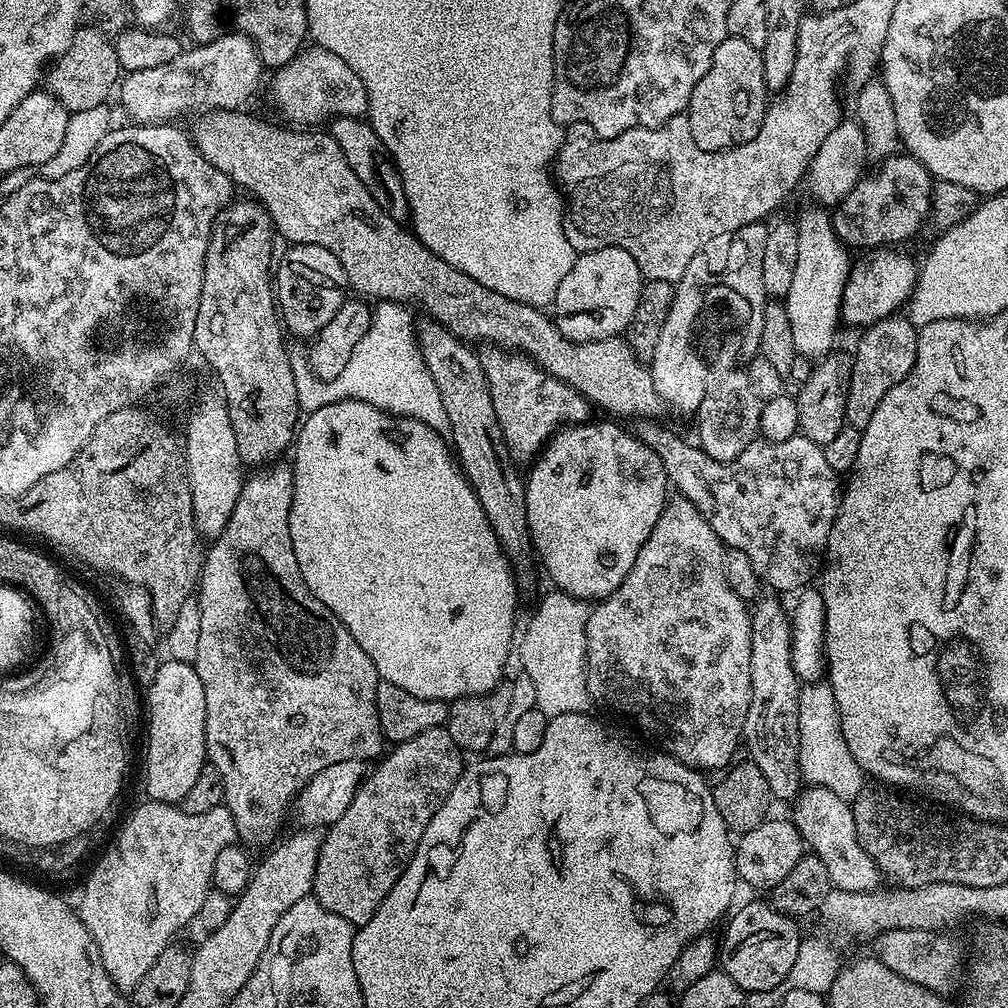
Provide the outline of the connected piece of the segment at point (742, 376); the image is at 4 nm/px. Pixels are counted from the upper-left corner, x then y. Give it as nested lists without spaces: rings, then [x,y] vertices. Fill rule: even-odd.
[[[747,371],[728,372],[717,379],[702,398],[702,406],[694,413],[696,432],[700,435],[698,447],[718,462],[730,462],[742,454],[761,435],[760,412],[762,401],[750,386]]]

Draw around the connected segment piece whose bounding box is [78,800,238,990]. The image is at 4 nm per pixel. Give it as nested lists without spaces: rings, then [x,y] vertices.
[[[148,800],[143,802],[128,816],[128,821],[120,828],[120,833],[116,836],[116,841],[109,846],[104,852],[104,857],[97,862],[92,868],[92,873],[88,876],[88,881],[84,884],[84,893],[80,896],[80,904],[78,903],[78,911],[82,922],[86,926],[86,930],[90,930],[90,934],[94,938],[94,942],[100,951],[102,958],[102,966],[106,966],[106,974],[110,974],[113,984],[120,990],[136,989],[146,972],[150,970],[154,962],[158,961],[158,954],[165,952],[173,943],[172,940],[176,936],[179,928],[184,928],[188,923],[195,921],[202,910],[202,902],[206,902],[206,894],[212,888],[212,875],[214,874],[214,862],[218,862],[218,854],[222,854],[222,850],[226,850],[228,844],[237,843],[236,823],[230,814],[230,810],[226,807],[215,808],[214,810],[206,810],[206,814],[186,814],[179,806],[174,804],[163,804],[157,800]]]

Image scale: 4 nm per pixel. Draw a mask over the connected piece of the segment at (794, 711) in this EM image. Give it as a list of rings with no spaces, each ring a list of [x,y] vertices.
[[[761,595],[750,608],[750,710],[746,714],[742,744],[745,749],[748,747],[750,763],[762,770],[773,797],[791,802],[802,787],[798,738],[798,698],[802,681],[792,665],[789,613],[780,605],[779,595],[767,595]]]

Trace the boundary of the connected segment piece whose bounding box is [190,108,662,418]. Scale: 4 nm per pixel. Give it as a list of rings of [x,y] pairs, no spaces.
[[[217,108],[197,115],[190,127],[192,143],[212,166],[222,170],[232,179],[233,185],[245,188],[270,214],[272,227],[289,241],[289,245],[313,244],[330,250],[340,259],[344,267],[346,284],[353,288],[360,298],[373,296],[373,301],[394,300],[405,306],[420,304],[420,308],[431,319],[438,321],[450,334],[465,342],[485,340],[488,346],[506,348],[514,352],[522,352],[531,356],[534,363],[545,368],[554,378],[566,382],[571,388],[587,397],[589,403],[596,403],[613,412],[616,416],[636,416],[635,418],[656,418],[661,414],[662,401],[654,390],[652,369],[643,360],[639,360],[627,339],[620,336],[602,338],[594,342],[578,342],[568,340],[558,330],[555,319],[547,311],[535,304],[518,302],[514,298],[506,298],[506,294],[498,294],[498,290],[490,290],[482,286],[482,282],[474,282],[470,274],[462,274],[450,262],[438,258],[409,230],[401,221],[390,218],[374,198],[370,198],[370,190],[350,170],[350,162],[346,162],[346,154],[342,154],[342,146],[334,142],[327,131],[296,130],[279,128],[256,116],[247,116],[244,110]]]

